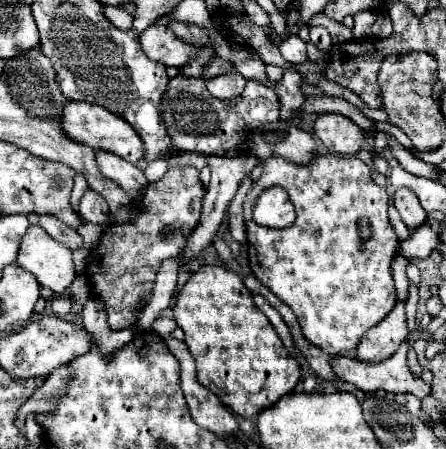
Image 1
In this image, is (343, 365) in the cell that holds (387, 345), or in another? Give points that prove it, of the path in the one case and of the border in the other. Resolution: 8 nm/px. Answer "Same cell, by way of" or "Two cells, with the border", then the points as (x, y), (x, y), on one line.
Two cells, with the border (357, 357), (360, 360), (364, 360), (364, 362), (378, 363), (390, 358), (405, 341), (409, 340)

